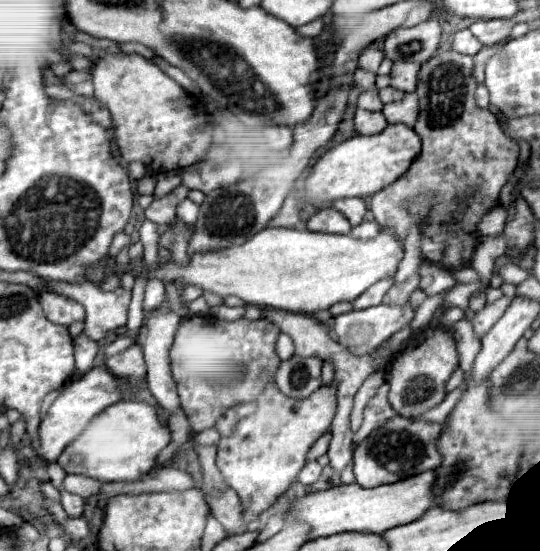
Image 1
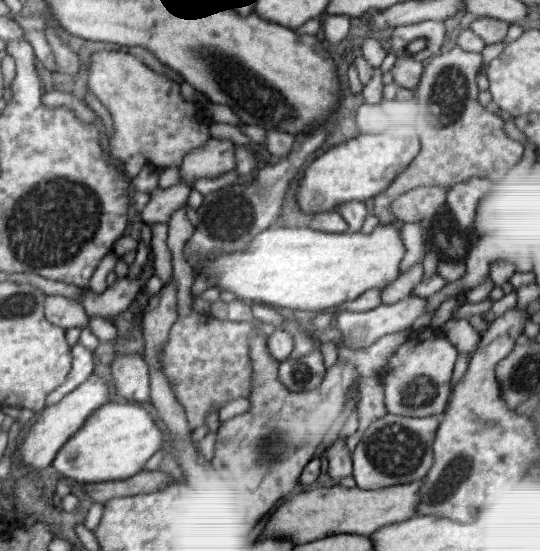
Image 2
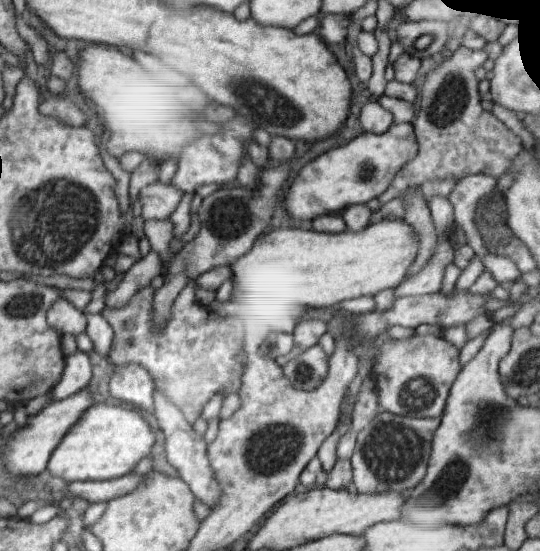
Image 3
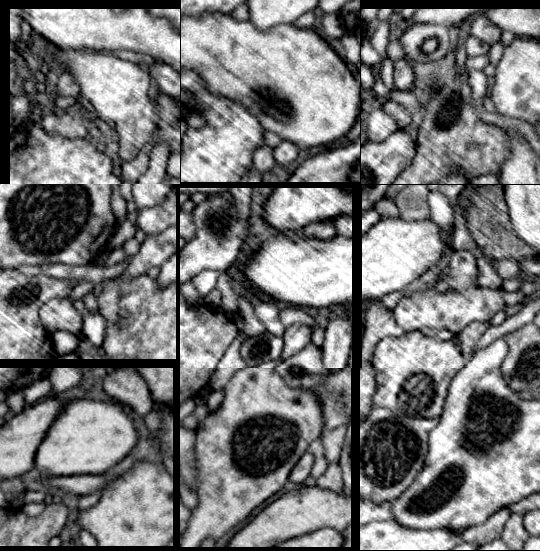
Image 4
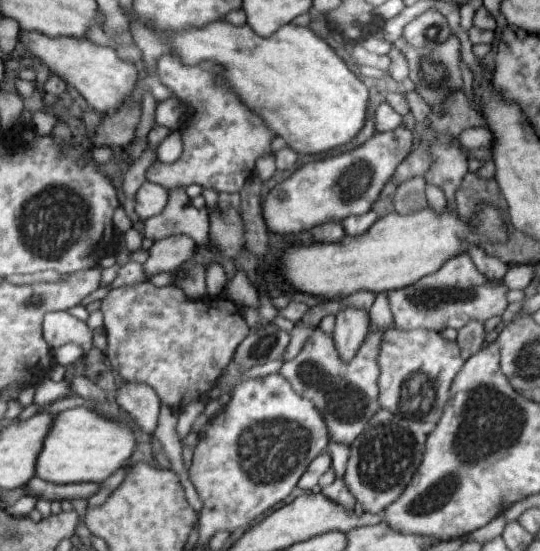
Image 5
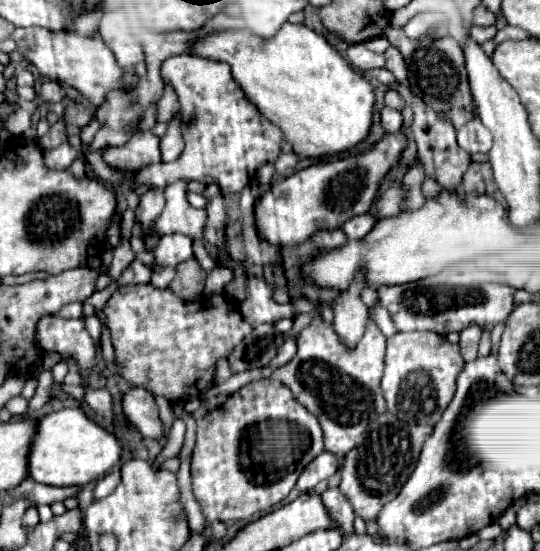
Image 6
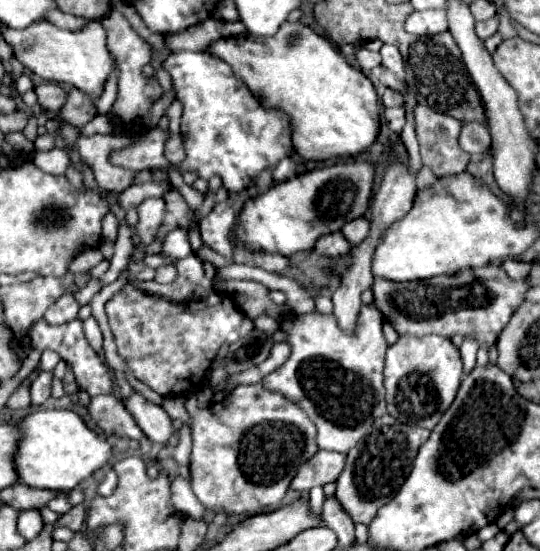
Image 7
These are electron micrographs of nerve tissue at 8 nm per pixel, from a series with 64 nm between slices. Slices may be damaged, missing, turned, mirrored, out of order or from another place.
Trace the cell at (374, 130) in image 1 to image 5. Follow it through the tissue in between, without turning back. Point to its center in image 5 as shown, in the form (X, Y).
(386, 120)

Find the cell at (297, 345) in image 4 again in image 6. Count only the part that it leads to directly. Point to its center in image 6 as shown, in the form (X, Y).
(287, 352)

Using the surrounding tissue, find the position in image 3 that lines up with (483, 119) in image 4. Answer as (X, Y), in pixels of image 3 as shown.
(483, 111)

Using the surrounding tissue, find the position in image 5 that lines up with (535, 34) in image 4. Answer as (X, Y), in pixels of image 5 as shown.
(535, 26)

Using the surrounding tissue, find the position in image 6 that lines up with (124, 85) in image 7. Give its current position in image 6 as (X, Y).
(124, 85)

